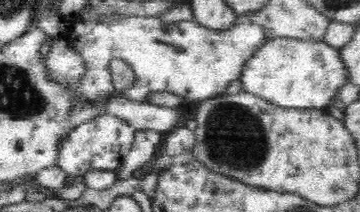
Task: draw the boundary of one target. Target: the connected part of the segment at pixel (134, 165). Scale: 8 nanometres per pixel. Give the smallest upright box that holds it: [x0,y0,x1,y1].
[117,131,164,179]

